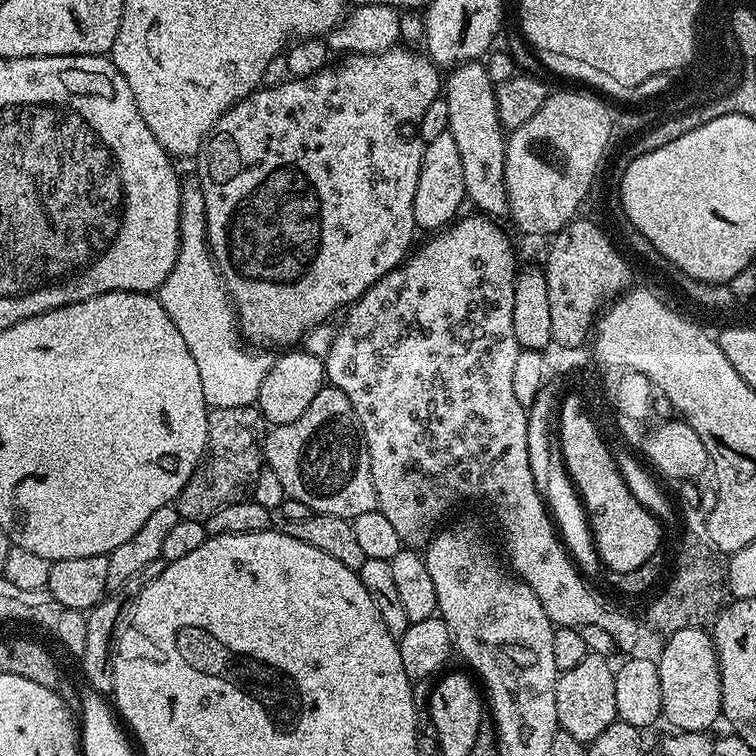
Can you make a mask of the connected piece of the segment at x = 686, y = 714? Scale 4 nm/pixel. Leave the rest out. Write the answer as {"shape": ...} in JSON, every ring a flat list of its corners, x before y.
{"shape":[[703,627,678,630,669,635,664,642,664,649,660,660,656,661,658,670,658,686,662,686,662,716,669,720,671,726,678,732,708,732,721,719,722,706,722,678,716,657,716,648,712,644,711,635]]}

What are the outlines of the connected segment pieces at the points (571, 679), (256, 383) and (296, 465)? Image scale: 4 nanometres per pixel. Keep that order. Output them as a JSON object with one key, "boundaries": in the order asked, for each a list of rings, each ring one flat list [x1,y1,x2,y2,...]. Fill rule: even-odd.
{"boundaries":[[[588,655,574,666,574,670,566,670,556,677,554,690,554,710,556,723,559,728,566,730,578,742,584,745,592,743,606,726,610,726,616,719,616,703,614,702,614,682,616,673,607,656]],[[185,175,180,181,180,245,174,266,170,270,170,274,166,274,166,278,158,290,158,299,162,302,162,310,166,310,166,314,170,314,170,318,174,322,174,326,178,326,178,334,182,334,191,356,194,357,195,364,198,365,198,378,202,378,202,394,209,409,225,408,226,406,253,406,259,401,262,378,266,378,273,357,267,351,253,350,242,343,232,302,228,298,228,292,224,289,224,281,221,280,220,273,216,270,212,254,208,251,208,242,204,234,206,204,202,198,200,178,199,175,191,175,188,177]],[[331,386,321,388,318,394,314,394,314,402,310,402,310,406,306,406,305,412,294,418,294,422,269,427,262,445,262,456,267,467,278,474,285,497,306,502,313,513,321,512,352,521,358,514,366,514,376,508,376,491,370,474,370,454,364,442,364,432,354,414,354,406,350,406,350,398,346,398,342,390]]]}

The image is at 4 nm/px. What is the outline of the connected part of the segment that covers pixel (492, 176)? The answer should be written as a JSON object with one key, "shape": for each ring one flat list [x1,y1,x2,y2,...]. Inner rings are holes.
{"shape":[[476,60,469,64,460,64,452,73,447,73,442,84,442,98,446,106,450,106,450,122,448,131,454,138,454,146,458,146,458,154,462,157,462,178,466,182,466,196,477,213,493,218,508,216,508,195,504,181,504,163,506,162,506,129,500,124,499,106,496,104,496,87,493,84,487,67]]}

